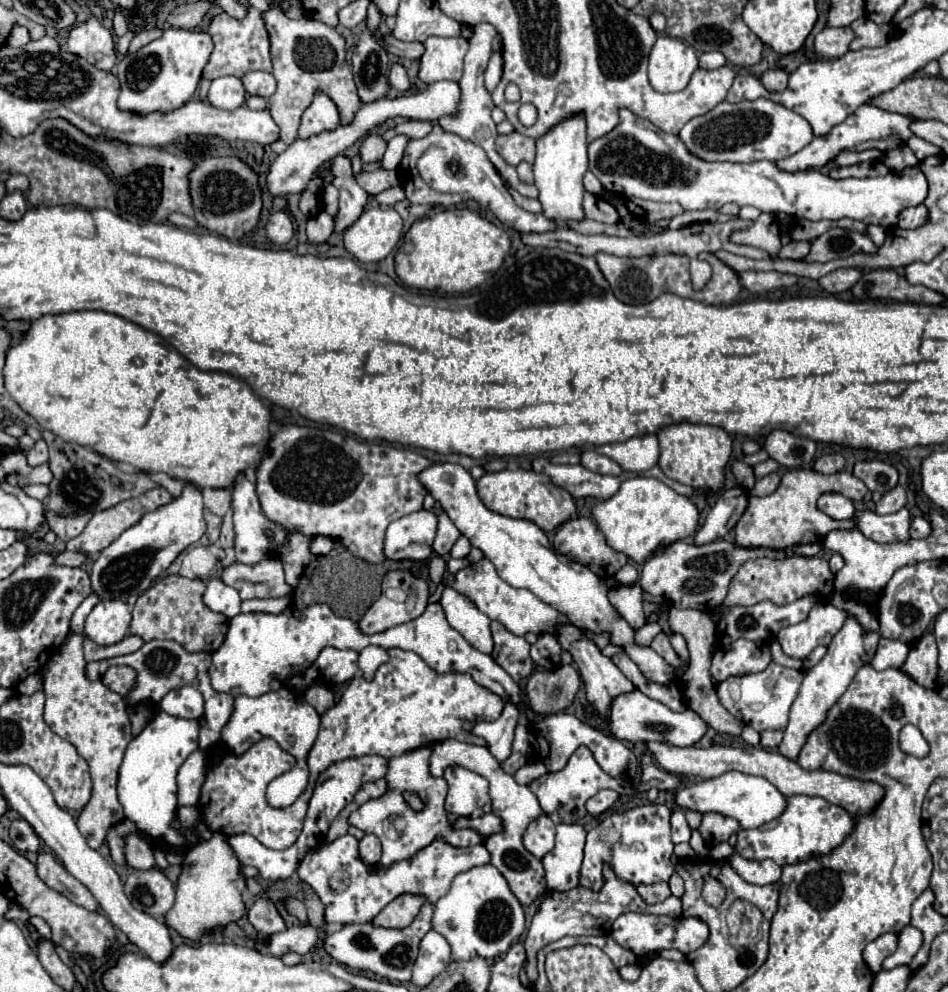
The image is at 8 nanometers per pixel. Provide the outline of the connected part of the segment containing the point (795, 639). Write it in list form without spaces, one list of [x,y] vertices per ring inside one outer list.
[[[823,603],[815,607],[805,621],[783,627],[777,633],[777,641],[781,643],[785,655],[805,659],[817,645],[829,645],[833,635],[843,627],[845,619],[845,609]]]

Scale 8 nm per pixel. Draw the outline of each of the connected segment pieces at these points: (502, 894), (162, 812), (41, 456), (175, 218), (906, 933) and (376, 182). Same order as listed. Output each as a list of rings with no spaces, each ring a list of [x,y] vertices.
[[[487,863],[459,873],[453,879],[449,893],[435,903],[433,929],[449,941],[453,961],[467,961],[475,955],[493,959],[505,953],[519,939],[525,929],[525,913],[505,877]]]
[[[157,707],[153,711],[153,717],[143,727],[143,731],[129,741],[125,757],[123,757],[123,763],[119,767],[117,795],[119,795],[119,803],[123,805],[125,819],[133,821],[135,827],[137,827],[137,831],[143,833],[145,837],[159,839],[159,841],[163,841],[163,843],[167,843],[171,847],[185,847],[185,845],[189,845],[189,841],[185,839],[185,835],[179,833],[173,827],[173,823],[175,823],[175,811],[177,811],[177,783],[175,783],[175,775],[177,775],[177,769],[183,765],[183,761],[199,747],[197,739],[199,739],[199,721],[197,719],[171,717],[171,715],[167,715],[165,711],[161,711]]]
[[[39,439],[37,443],[35,443],[35,447],[27,453],[27,463],[29,463],[31,467],[47,463],[47,443],[45,443],[43,439]]]
[[[181,213],[169,215],[169,221],[171,221],[173,225],[177,225],[177,227],[183,227],[183,229],[195,229],[195,227],[197,227],[197,221],[195,221],[195,219],[185,217],[185,215],[181,215]]]
[[[907,925],[899,933],[899,947],[897,947],[897,951],[883,961],[883,969],[893,969],[897,965],[909,965],[913,955],[921,949],[921,943],[923,943],[921,931],[915,929],[913,925]]]
[[[357,153],[352,160],[352,171],[355,175],[355,179],[357,179],[357,183],[359,183],[369,195],[381,193],[383,189],[389,189],[389,187],[393,187],[393,185],[399,183],[399,177],[397,177],[395,171],[375,169],[375,171],[371,171],[371,173],[363,173],[361,166],[361,156]]]

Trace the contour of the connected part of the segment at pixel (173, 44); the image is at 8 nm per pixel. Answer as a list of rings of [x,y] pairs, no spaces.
[[[173,27],[167,29],[163,37],[141,47],[137,53],[123,55],[119,61],[117,75],[121,79],[121,95],[117,105],[143,115],[149,111],[173,111],[181,107],[193,97],[211,51],[213,41],[207,33]]]

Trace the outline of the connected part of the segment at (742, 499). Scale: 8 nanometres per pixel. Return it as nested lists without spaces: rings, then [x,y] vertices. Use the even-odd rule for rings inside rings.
[[[741,487],[723,491],[717,497],[717,503],[711,507],[703,527],[697,531],[695,543],[701,545],[701,543],[711,543],[715,539],[723,539],[729,533],[729,529],[743,515],[743,511],[747,507],[747,499],[749,499],[749,495]]]

